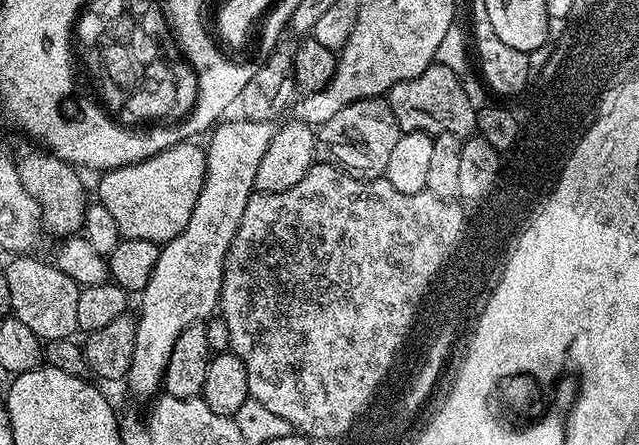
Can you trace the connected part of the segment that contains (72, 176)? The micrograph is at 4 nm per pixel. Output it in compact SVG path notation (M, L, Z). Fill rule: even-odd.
M46 150L27 152L23 157L18 157L17 167L21 186L25 186L27 193L39 206L42 231L58 238L76 235L85 222L85 210L89 203L87 188L79 177L82 176L80 169L66 164L59 156L53 156Z

